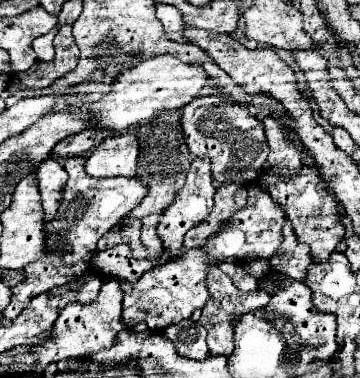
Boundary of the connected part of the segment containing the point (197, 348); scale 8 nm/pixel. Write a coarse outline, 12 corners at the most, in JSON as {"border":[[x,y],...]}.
{"border":[[184,319],[160,331],[180,357],[206,359],[206,329]]}

